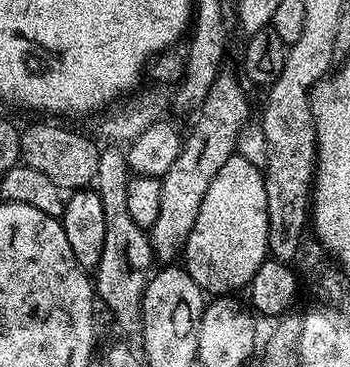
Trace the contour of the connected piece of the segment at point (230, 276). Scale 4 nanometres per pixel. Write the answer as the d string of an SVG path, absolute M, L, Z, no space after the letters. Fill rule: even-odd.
M232 154L225 164L221 164L221 172L213 176L213 184L209 184L209 192L205 192L201 200L197 220L187 233L181 251L189 276L193 276L199 287L211 296L227 296L239 292L235 290L247 288L254 274L269 258L269 216L263 170L249 159L242 158L241 154Z

